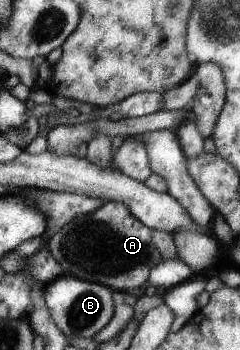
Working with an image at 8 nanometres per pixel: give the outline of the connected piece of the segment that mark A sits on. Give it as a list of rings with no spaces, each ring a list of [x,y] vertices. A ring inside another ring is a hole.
[[[107,201],[104,202],[96,211],[78,216],[76,219],[73,219],[66,225],[63,225],[57,232],[54,231],[49,234],[46,247],[54,256],[54,259],[56,259],[56,261],[60,264],[60,267],[64,269],[66,274],[81,279],[82,281],[94,282],[95,284],[109,287],[114,291],[114,293],[119,295],[123,292],[130,292],[132,289],[134,289],[134,287],[138,287],[142,290],[146,281],[149,279],[151,272],[163,261],[164,255],[162,255],[162,251],[160,251],[158,247],[154,245],[153,235],[154,229],[149,228],[146,224],[143,224],[125,203],[120,203],[119,201]]]

